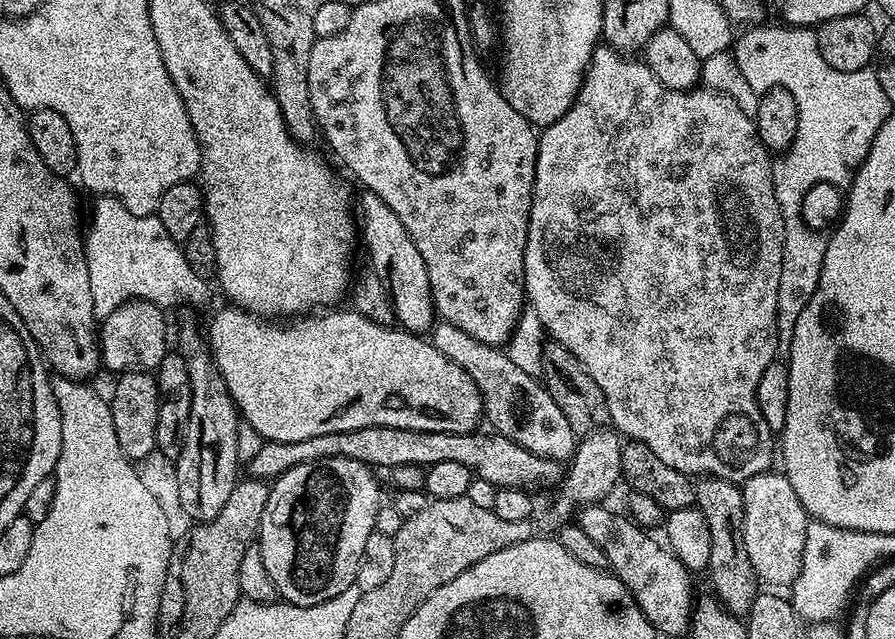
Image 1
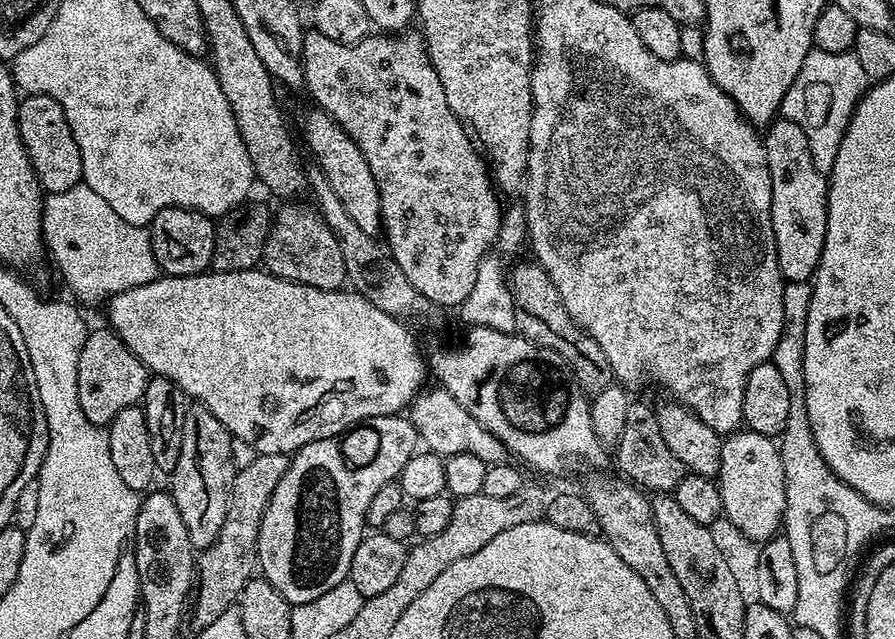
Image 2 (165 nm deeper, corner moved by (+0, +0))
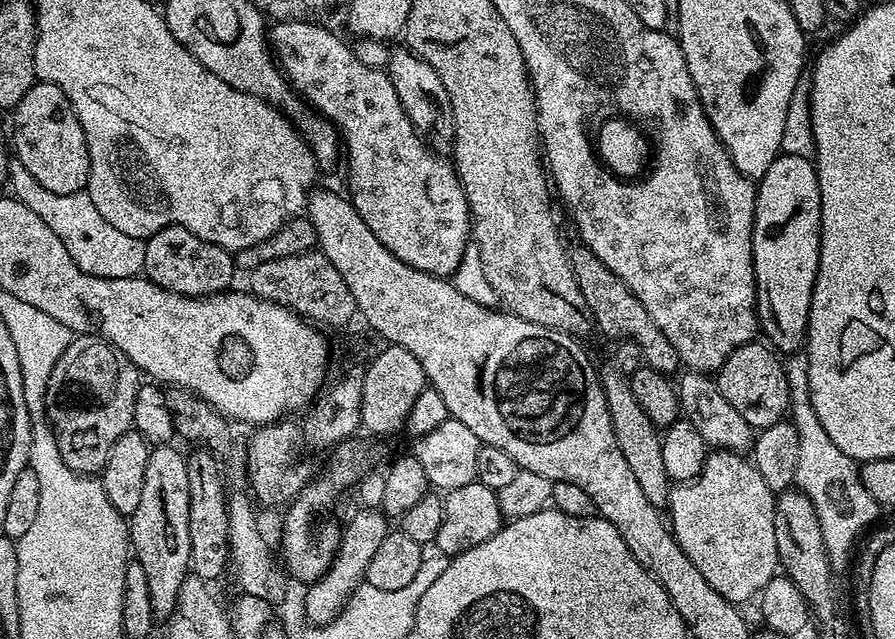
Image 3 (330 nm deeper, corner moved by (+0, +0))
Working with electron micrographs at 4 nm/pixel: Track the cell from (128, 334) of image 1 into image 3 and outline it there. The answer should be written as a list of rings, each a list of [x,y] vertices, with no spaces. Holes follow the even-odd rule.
[[[77,335],[73,339],[50,374],[44,404],[60,457],[70,470],[96,474],[103,469],[114,442],[132,428],[134,398],[138,398],[141,383],[140,369],[103,336]]]

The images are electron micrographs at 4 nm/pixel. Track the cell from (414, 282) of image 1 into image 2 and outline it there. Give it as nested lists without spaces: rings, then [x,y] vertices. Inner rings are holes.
[[[318,106],[304,116],[304,121],[300,124],[300,132],[304,135],[303,147],[312,151],[311,159],[318,166],[322,166],[322,174],[330,181],[330,187],[334,189],[334,194],[338,194],[338,199],[342,201],[342,207],[346,214],[350,214],[350,219],[366,234],[379,237],[382,232],[384,219],[382,218],[382,206],[378,198],[378,182],[374,182],[374,174],[370,170],[370,162],[366,162],[366,154],[358,150],[354,138],[330,118]]]

